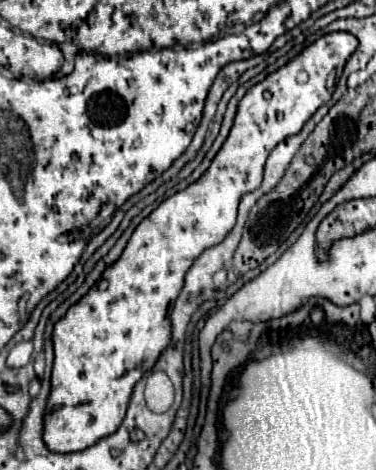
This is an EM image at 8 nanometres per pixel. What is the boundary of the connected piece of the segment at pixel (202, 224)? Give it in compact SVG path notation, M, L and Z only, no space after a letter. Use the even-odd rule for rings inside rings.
M329 33L305 47L287 65L267 75L261 83L253 85L245 97L239 101L235 123L223 147L211 161L209 169L187 189L165 199L155 211L151 211L139 227L133 231L121 257L105 269L103 277L109 281L107 291L91 289L81 301L77 301L63 319L55 323L53 347L55 363L51 373L51 393L45 411L45 431L43 441L55 453L75 453L95 445L99 439L111 435L123 421L127 411L127 401L131 399L133 385L155 367L161 353L171 343L171 319L169 309L175 303L183 287L183 277L195 257L207 247L217 245L233 229L237 217L239 199L255 191L263 181L263 165L277 143L285 137L301 131L305 121L331 99L337 71L343 71L345 61L357 49L359 41L351 33Z

